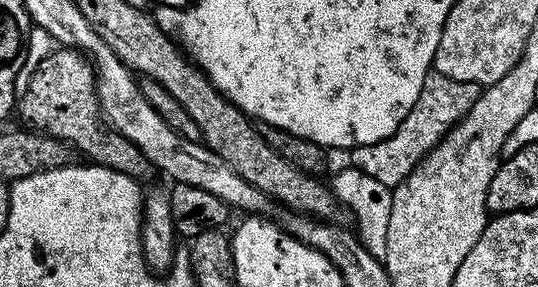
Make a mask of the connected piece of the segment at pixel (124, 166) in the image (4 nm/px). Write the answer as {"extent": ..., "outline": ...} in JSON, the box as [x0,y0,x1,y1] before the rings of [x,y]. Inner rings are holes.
{"extent":[17,46,153,182],"outline":[[[62,46],[51,51],[40,65],[33,68],[31,81],[27,89],[22,89],[17,112],[23,115],[28,129],[42,132],[57,140],[70,144],[76,153],[79,152],[93,164],[103,168],[112,168],[140,182],[146,181],[147,175],[153,172],[149,158],[129,138],[116,132],[103,118],[99,111],[99,94],[97,91],[97,72],[89,63],[84,53]]]}

